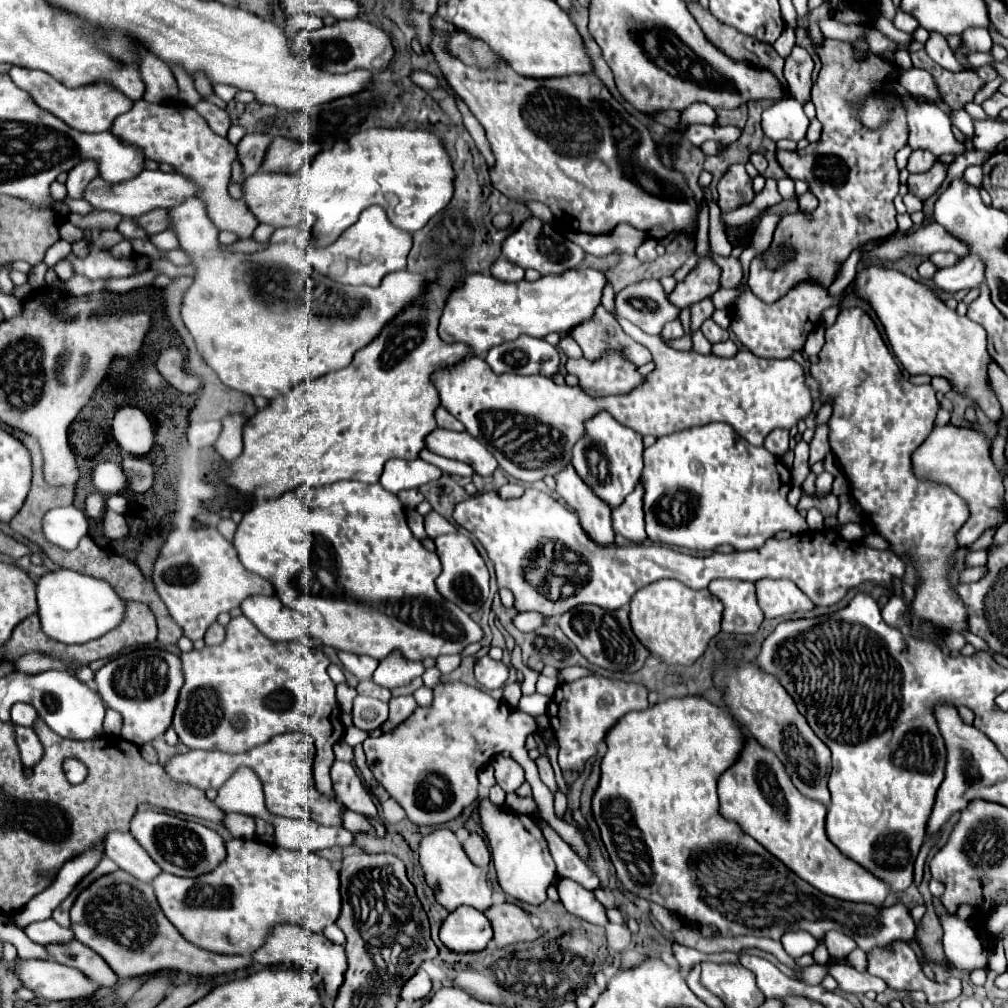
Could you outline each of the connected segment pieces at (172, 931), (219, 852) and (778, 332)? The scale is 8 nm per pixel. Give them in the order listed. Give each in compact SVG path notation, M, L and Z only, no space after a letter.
M123 869L95 879L79 893L71 907L71 931L77 941L97 951L117 973L117 977L137 977L163 969L211 977L247 967L251 963L251 957L221 955L185 941L185 937L181 937L181 933L161 911L153 885L131 877Z
M137 811L131 819L131 829L133 837L143 845L143 849L151 855L151 859L167 873L179 875L179 877L201 877L205 873L211 873L215 867L223 863L227 857L225 841L221 839L219 833L213 829L183 821L179 817L167 815L167 813L157 813L157 811Z
M815 283L795 285L785 297L775 303L763 303L751 293L751 289L747 289L733 305L735 321L731 323L731 327L739 341L757 357L787 359L795 351L803 349L807 335L819 327L821 313L831 305L839 305L839 299L831 299L827 295L827 289Z

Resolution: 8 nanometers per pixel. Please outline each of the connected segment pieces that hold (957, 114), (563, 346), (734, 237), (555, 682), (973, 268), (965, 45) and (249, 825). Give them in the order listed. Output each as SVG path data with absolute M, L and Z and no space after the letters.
M953 110L950 115L952 125L956 126L961 130L967 137L964 143L967 150L973 150L973 136L974 136L974 120L973 118L964 110Z
M565 335L565 337L561 337L561 343L557 345L567 357L573 357L573 359L581 359L581 347L573 341L573 337L571 335Z
M743 223L743 225L735 225L735 227L733 225L723 225L723 229L725 229L725 235L727 235L733 249L735 247L747 249L753 243L753 233L755 233L757 225L755 223L751 223L751 225Z
M541 674L536 684L536 691L547 697L552 697L558 685L559 685L558 674L555 676L555 678L545 677L545 675Z
M969 255L965 257L961 263L953 265L953 267L945 267L939 269L933 277L933 281L937 283L937 287L941 287L943 291L959 291L959 289L973 289L973 287L981 287L985 283L985 263L979 255Z
M967 29L963 35L961 35L961 47L953 51L953 55L957 57L959 65L963 69L975 69L971 63L967 63L967 55L969 53L989 53L991 47L993 47L993 39L989 35L987 29Z
M225 813L223 825L229 829L233 837L241 839L253 839L255 837L255 821L241 813Z

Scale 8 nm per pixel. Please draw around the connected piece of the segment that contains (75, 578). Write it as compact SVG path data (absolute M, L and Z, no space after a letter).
M69 569L53 571L39 579L37 603L43 631L61 643L87 643L103 637L125 617L125 599L121 599L107 581Z

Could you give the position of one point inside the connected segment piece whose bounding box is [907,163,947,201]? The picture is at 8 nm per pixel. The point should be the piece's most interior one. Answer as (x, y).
(923, 185)

